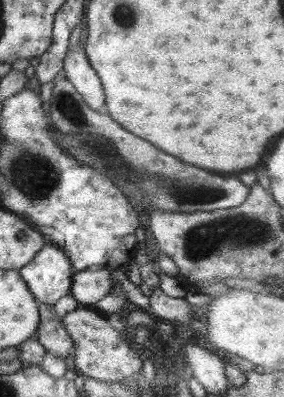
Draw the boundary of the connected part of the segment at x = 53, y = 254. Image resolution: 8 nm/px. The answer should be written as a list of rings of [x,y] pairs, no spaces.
[[[48,241],[19,273],[38,302],[54,305],[70,293],[75,271],[64,251]]]

